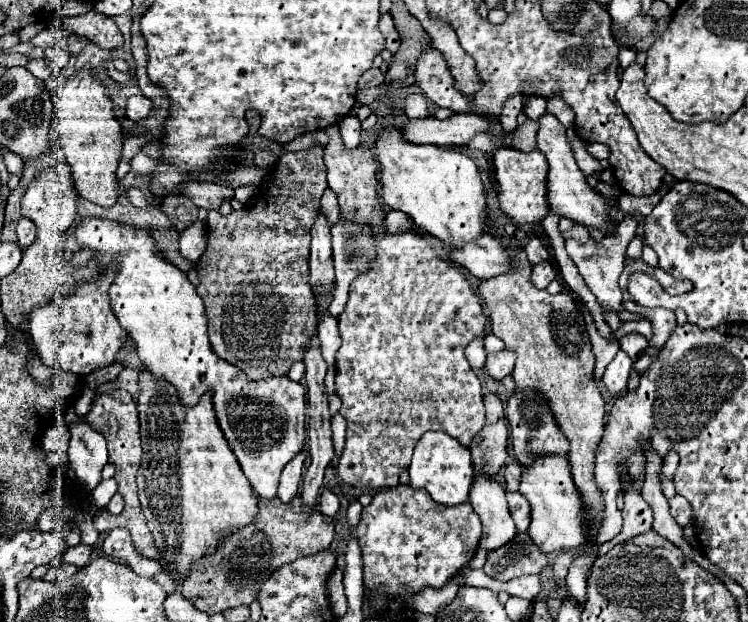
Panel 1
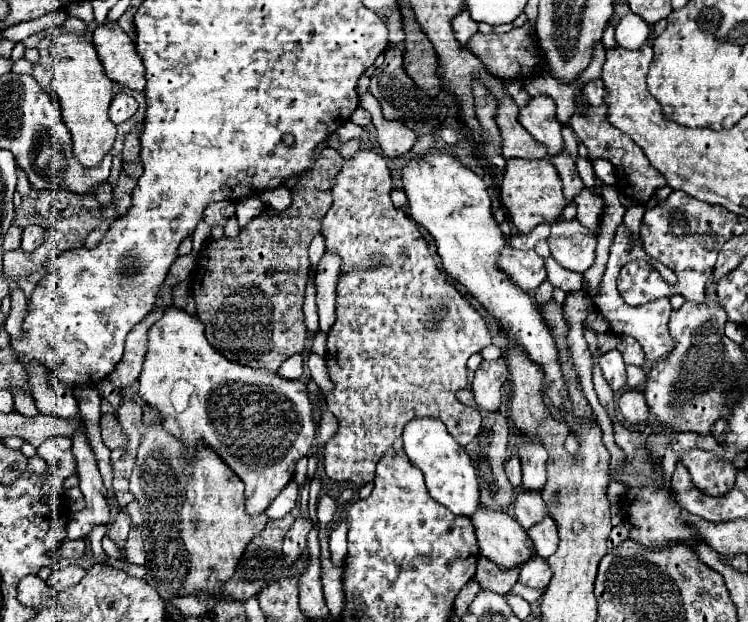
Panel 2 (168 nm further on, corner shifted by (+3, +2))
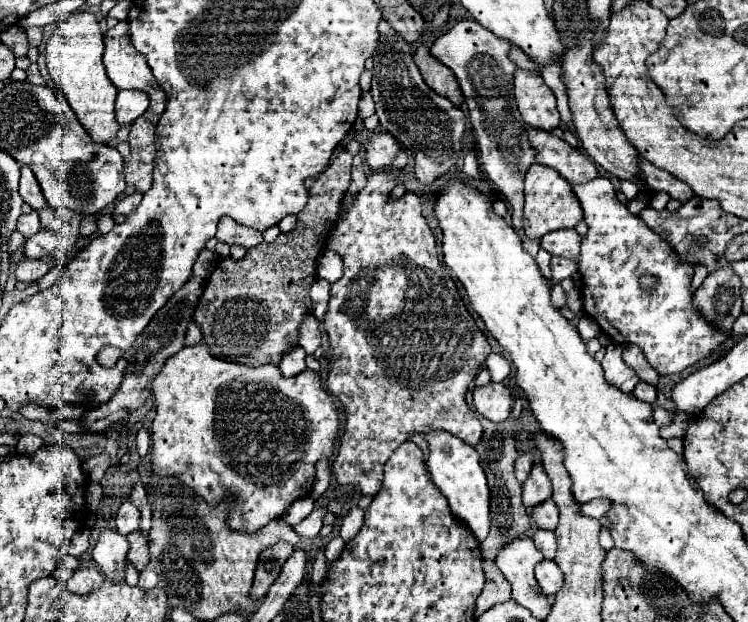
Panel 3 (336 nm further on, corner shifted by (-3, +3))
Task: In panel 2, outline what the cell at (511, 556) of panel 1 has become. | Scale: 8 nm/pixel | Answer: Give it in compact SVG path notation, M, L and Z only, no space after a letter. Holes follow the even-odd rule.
M479 556L479 560L477 560L475 580L479 582L479 586L483 590L491 590L491 592L497 592L497 594L507 594L515 586L517 576L519 576L519 568L503 572L501 568L497 568L491 560L487 560L483 556Z

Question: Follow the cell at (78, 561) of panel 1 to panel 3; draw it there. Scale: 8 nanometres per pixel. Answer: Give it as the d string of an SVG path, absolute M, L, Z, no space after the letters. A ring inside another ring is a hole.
M81 529L81 531L77 531L77 535L73 535L73 539L71 539L69 553L75 555L75 557L83 555L83 553L89 549L89 545L91 545L91 543L89 543L89 535L91 535L89 529Z

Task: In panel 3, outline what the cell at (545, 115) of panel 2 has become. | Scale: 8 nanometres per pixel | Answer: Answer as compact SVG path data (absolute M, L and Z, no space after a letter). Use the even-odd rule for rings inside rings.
M519 69L515 75L515 103L521 119L543 131L553 131L559 125L553 91L543 83L539 73Z

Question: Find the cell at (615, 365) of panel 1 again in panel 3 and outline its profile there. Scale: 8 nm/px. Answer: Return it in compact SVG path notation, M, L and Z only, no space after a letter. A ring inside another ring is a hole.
M609 343L607 345L607 353L601 361L603 371L605 371L605 381L613 383L617 389L621 389L623 393L631 393L635 383L639 381L639 377L635 375L635 371L621 359L621 345L617 343Z

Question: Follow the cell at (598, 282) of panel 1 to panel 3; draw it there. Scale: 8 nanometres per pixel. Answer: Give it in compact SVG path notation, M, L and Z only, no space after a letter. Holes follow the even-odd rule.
M559 229L551 231L541 239L541 247L547 249L551 255L567 257L567 259L579 259L581 257L581 241L583 237L575 229Z

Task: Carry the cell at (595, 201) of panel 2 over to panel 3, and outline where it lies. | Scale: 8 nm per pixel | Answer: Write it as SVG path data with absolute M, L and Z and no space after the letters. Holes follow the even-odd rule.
M595 177L589 183L573 185L573 193L583 207L583 219L589 227L583 237L579 261L585 313L599 323L613 343L639 345L659 375L681 373L709 351L717 349L717 345L723 343L721 335L717 335L701 315L697 315L697 321L691 317L693 295L689 283L693 267L685 267L685 261L669 247L669 243L659 235L653 235L637 215L631 215L627 207L617 201L609 179ZM643 273L659 277L659 285L651 293L641 291L639 287L639 275Z

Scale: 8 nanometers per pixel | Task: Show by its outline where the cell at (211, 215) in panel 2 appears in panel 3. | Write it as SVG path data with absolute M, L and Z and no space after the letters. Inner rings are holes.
M221 217L219 219L219 225L217 225L217 235L215 235L219 241L223 243L237 243L237 245L243 245L245 249L253 247L255 243L261 243L263 237L257 229L253 227L247 227L247 225L241 225L237 223L235 219L231 217Z

